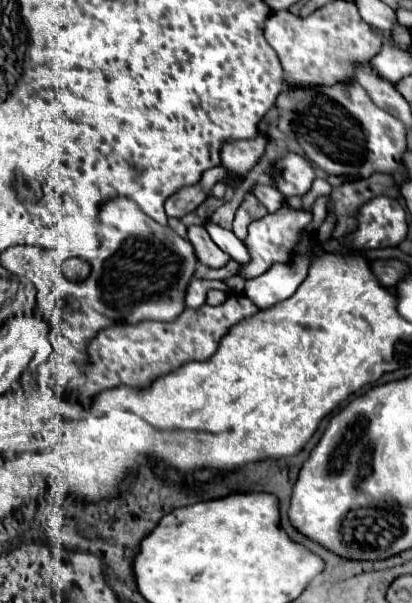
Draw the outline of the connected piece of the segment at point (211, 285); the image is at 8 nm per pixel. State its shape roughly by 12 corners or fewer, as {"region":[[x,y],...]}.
{"region":[[192,279],[184,300],[186,308],[204,304],[210,289],[233,289],[223,281]]}

